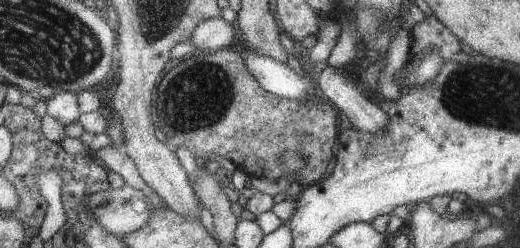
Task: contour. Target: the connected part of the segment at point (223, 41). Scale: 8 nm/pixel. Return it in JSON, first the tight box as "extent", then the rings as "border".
{"extent":[188,17,237,51],"border":[[[222,17],[206,19],[188,41],[194,42],[196,50],[217,51],[237,45],[237,29]]]}

